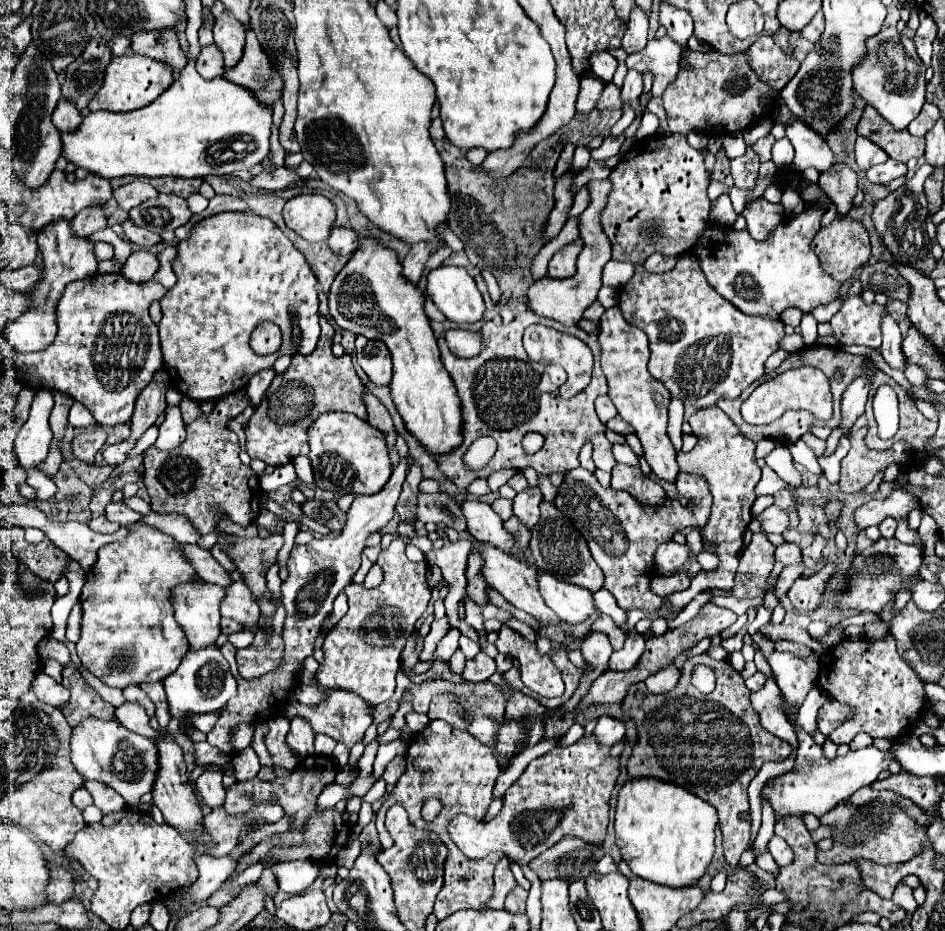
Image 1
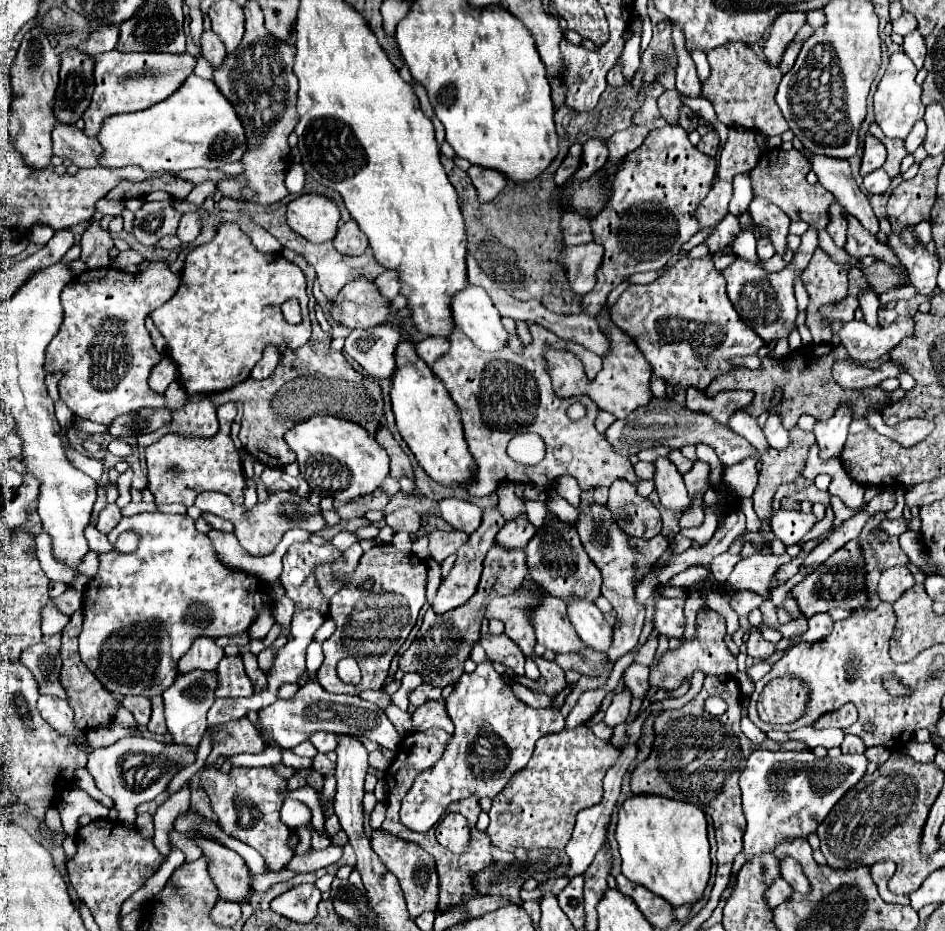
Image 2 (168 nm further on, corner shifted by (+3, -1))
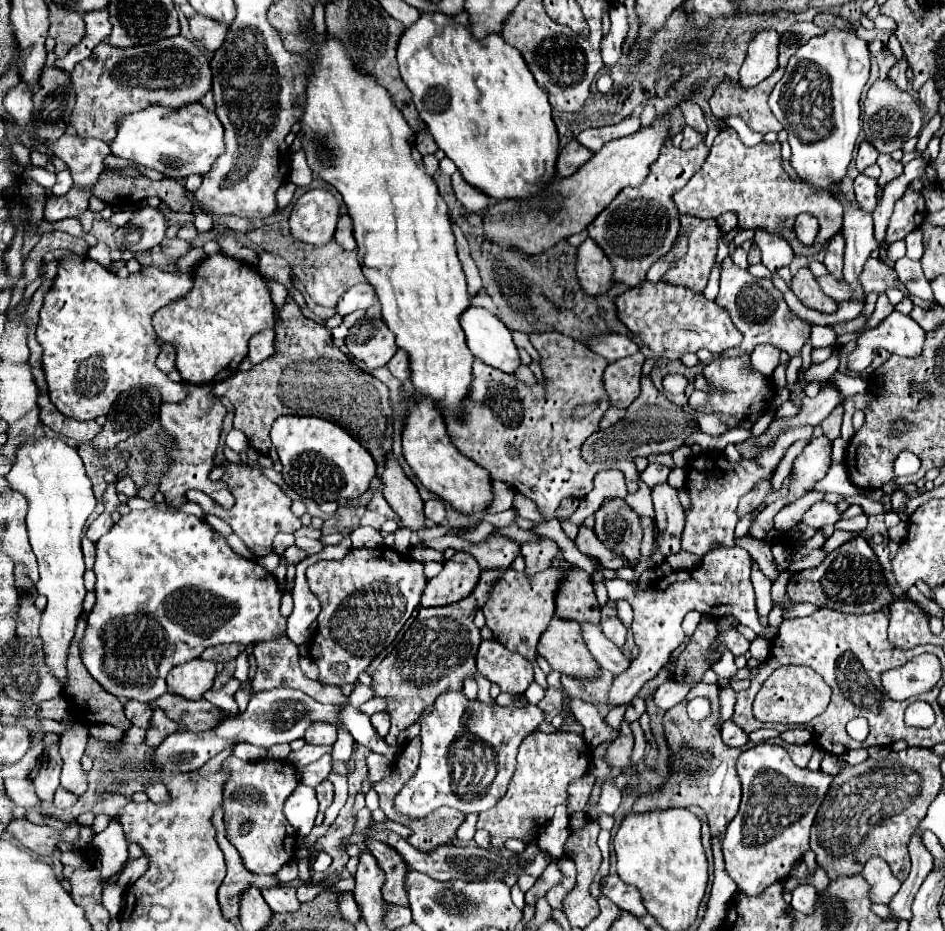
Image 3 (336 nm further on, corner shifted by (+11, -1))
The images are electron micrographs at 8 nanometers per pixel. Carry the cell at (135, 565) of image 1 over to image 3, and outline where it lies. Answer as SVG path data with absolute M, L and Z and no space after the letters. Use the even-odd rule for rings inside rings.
M146 509L146 511L130 511L120 517L118 523L96 543L96 563L94 563L94 573L96 573L96 605L88 615L88 627L84 631L84 637L80 641L80 657L88 673L114 697L118 699L136 699L150 703L164 695L168 691L166 687L166 675L174 665L186 663L194 657L200 657L200 653L210 647L210 645L220 645L220 643L258 643L266 639L274 639L280 631L286 631L286 619L280 615L280 587L274 579L272 573L268 573L264 567L260 567L256 561L248 561L240 555L236 555L224 537L212 537L212 529L202 523L194 515L186 515L182 511L174 513L164 513L156 509Z

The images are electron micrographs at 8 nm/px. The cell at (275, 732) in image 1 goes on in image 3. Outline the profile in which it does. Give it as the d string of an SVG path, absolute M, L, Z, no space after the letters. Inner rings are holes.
M166 693L150 705L160 707L184 731L192 731L192 733L210 731L226 719L222 715L222 711L218 707L214 707L212 703L208 703L206 699L188 701L188 699L180 699L180 695L174 695L174 693Z

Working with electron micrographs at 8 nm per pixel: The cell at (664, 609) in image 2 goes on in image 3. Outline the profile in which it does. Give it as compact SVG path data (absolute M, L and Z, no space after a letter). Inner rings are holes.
M734 547L730 551L710 551L710 555L702 559L700 567L692 571L674 571L668 577L662 577L660 581L650 585L648 589L640 589L638 585L628 583L624 579L608 579L606 585L608 585L608 595L612 599L626 597L630 601L634 609L634 621L632 621L634 643L640 649L638 657L630 661L630 667L614 679L608 693L610 709L632 701L632 697L642 689L642 685L666 665L670 653L684 639L682 619L688 611L700 611L702 615L710 615L710 617L734 615L742 625L754 629L756 635L766 637L768 641L778 637L778 627L760 623L756 597L750 583L750 555L740 547Z

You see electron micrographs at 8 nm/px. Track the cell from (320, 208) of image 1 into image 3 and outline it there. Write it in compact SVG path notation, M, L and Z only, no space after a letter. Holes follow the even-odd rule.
M312 189L300 195L290 213L290 233L310 245L324 245L334 237L340 205L326 189Z

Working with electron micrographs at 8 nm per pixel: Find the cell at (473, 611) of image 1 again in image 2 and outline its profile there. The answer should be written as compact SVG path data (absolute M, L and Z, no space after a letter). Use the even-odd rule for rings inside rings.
M492 663L478 665L474 673L464 673L446 699L454 733L446 751L430 771L422 771L402 799L400 821L412 831L428 831L438 823L450 803L470 795L494 799L510 777L526 767L534 753L534 743L546 733L558 733L566 721L556 709L532 709L522 703L494 671Z

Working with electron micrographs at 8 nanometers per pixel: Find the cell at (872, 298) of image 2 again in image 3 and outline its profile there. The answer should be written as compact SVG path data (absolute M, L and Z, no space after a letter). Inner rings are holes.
M826 275L826 277L820 277L818 283L820 283L822 291L826 295L830 295L834 301L850 301L852 299L852 289L844 279L834 279L832 275Z

